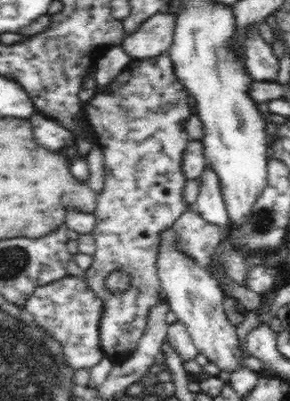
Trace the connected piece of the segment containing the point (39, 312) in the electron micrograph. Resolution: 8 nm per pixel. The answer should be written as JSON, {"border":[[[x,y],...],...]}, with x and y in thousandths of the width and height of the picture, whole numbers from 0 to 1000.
{"border":[[[234,688],[200,701],[134,713],[79,761],[79,776],[107,803],[124,805],[221,868],[221,898],[248,920],[303,920],[348,900],[338,860],[341,791],[352,748],[303,716],[283,691]]]}

